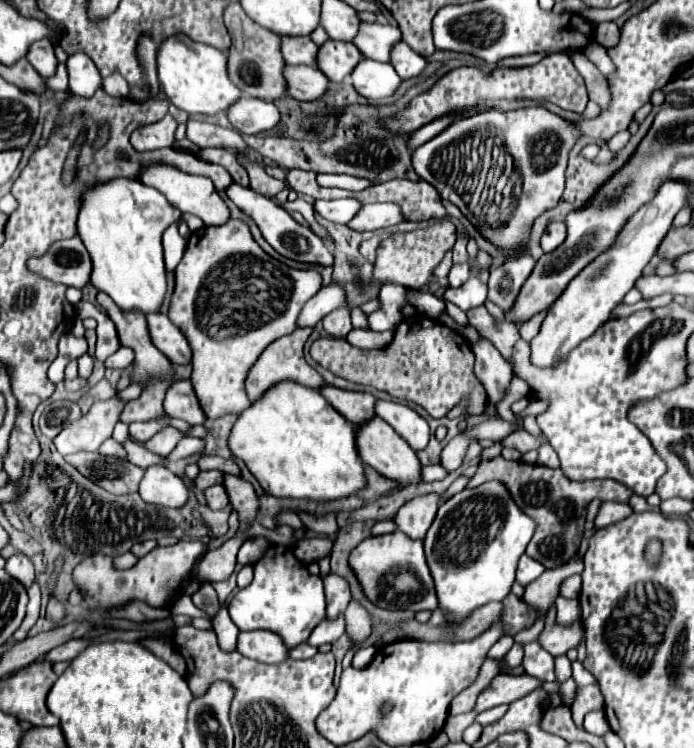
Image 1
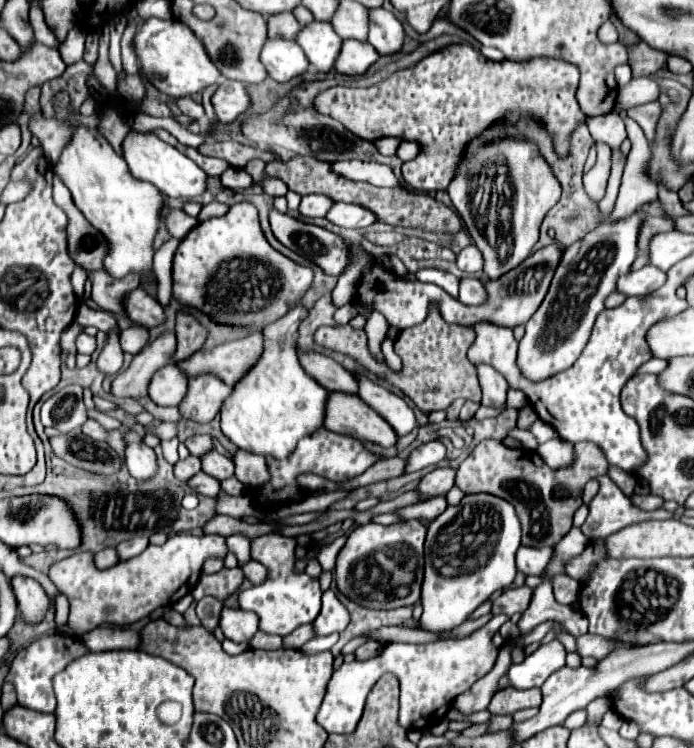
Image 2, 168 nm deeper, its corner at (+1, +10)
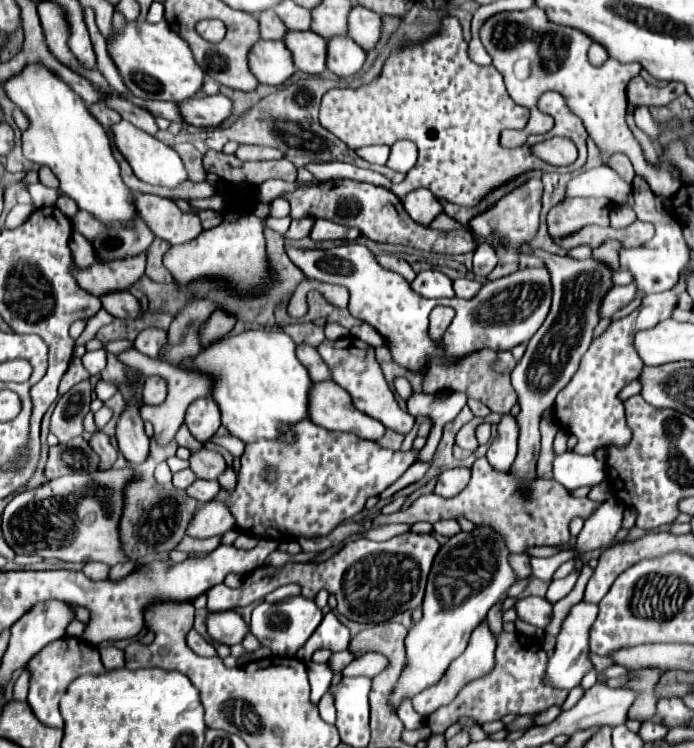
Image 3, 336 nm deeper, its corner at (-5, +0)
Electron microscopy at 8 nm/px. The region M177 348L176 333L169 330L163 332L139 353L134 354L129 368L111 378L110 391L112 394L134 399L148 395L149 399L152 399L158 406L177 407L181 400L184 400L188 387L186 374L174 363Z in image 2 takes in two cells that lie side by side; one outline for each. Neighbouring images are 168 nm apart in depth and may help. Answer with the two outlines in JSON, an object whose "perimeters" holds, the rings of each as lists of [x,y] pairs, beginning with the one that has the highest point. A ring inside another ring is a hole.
{"perimeters":[[[[167,330],[148,346],[134,354],[131,366],[111,378],[113,395],[140,398],[148,395],[147,387],[158,368],[174,363],[177,350],[176,333]]],[[[176,363],[158,368],[147,387],[149,399],[158,406],[178,406],[184,400],[188,387],[186,374]]]]}

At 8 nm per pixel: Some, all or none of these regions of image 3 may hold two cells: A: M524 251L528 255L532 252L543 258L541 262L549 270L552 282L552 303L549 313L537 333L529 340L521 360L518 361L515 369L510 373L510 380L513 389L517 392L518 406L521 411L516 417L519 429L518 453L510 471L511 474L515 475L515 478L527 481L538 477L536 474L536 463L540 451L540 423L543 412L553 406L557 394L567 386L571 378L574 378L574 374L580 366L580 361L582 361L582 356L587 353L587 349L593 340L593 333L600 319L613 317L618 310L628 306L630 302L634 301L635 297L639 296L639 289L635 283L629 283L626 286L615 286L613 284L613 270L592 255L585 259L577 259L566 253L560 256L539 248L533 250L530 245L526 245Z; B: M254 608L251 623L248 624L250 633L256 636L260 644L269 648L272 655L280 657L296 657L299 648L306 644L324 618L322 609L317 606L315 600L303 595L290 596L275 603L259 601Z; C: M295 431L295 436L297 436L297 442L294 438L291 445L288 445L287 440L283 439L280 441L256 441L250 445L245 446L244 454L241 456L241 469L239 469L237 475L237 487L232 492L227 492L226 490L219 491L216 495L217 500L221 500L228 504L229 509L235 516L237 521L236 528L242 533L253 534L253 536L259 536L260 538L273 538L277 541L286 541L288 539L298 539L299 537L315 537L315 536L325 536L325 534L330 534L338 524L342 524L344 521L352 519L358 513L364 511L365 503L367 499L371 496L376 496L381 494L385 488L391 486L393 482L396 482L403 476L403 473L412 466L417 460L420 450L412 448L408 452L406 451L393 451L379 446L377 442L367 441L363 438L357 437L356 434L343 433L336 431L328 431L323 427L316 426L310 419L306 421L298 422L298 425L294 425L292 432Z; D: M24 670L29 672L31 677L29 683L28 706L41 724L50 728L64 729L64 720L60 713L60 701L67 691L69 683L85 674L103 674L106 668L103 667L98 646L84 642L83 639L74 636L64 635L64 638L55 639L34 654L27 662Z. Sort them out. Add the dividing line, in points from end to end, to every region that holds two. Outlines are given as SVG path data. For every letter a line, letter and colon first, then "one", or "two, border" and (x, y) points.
A: two, border (614, 285), (602, 299), (600, 311), (602, 317)
B: one
C: one
D: one

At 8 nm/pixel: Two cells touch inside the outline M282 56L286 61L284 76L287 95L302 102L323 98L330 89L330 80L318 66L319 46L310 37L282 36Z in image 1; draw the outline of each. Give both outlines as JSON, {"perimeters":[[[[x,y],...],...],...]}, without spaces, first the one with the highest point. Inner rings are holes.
{"perimeters":[[[[282,36],[282,56],[289,66],[318,66],[319,46],[310,37]]],[[[289,66],[283,69],[287,80],[287,95],[302,102],[323,98],[330,89],[330,80],[315,66]]]]}

